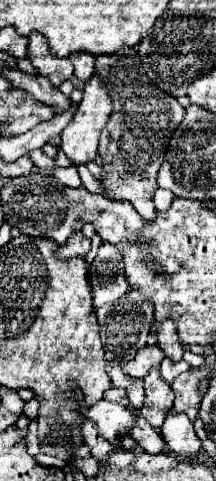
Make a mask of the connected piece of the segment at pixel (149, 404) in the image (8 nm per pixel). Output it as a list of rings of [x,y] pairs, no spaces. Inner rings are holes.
[[[154,367],[148,377],[144,379],[144,389],[146,389],[146,401],[144,407],[140,409],[140,415],[152,425],[160,429],[160,423],[164,423],[172,401],[174,401],[174,393],[170,389],[170,385],[160,377],[158,367]]]

